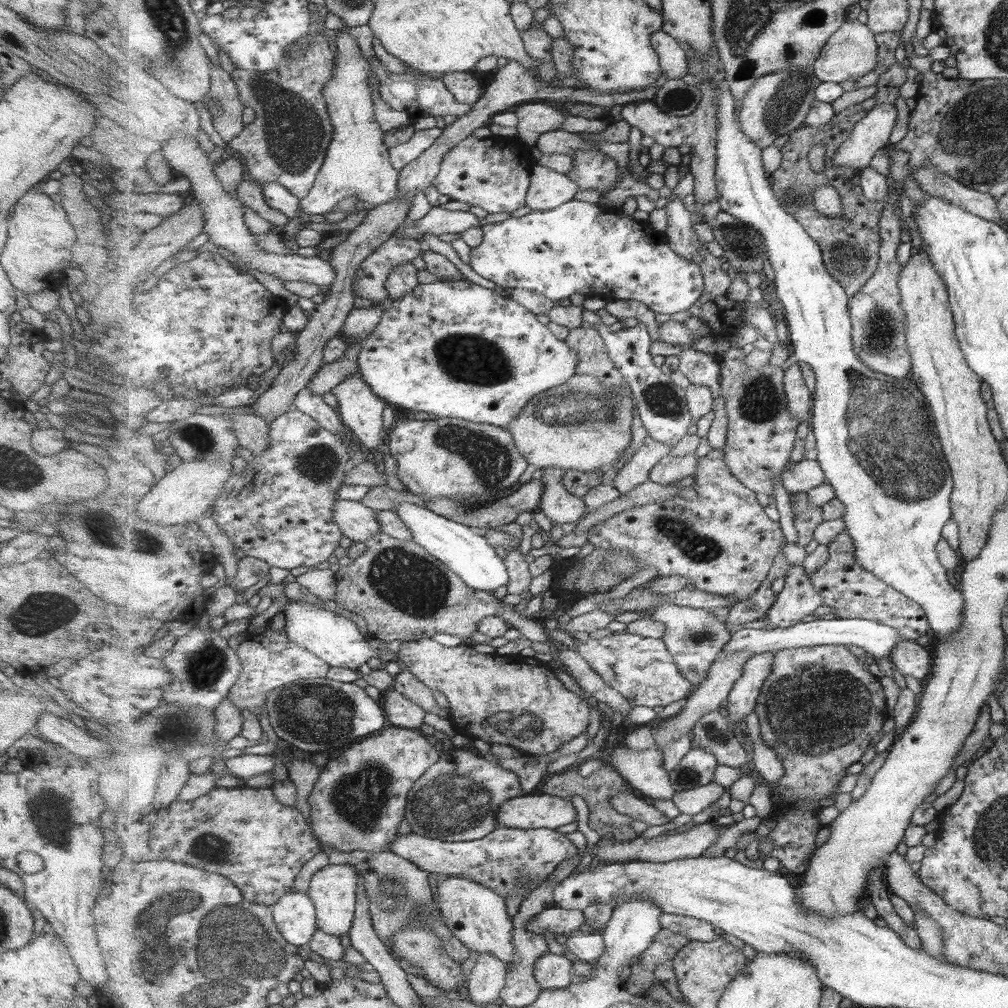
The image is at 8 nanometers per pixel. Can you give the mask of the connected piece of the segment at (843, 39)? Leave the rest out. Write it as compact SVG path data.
M845 20L839 31L829 39L821 56L815 63L815 73L822 82L833 82L839 84L853 77L863 78L867 76L876 66L879 66L879 48L877 47L877 36L869 26L858 22L858 20Z

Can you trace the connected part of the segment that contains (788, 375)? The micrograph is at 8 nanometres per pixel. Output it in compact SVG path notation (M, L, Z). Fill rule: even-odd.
M793 363L785 370L784 387L792 417L800 422L810 422L814 405L813 392L809 390L798 363Z

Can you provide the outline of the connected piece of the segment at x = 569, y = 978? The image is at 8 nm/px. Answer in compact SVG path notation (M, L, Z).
M545 953L535 961L535 977L542 990L563 990L573 983L573 961L559 954Z

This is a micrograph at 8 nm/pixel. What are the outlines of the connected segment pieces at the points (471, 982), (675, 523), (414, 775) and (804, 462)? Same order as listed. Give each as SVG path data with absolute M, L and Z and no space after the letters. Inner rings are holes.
M486 952L479 955L468 978L467 991L472 1003L493 1004L501 997L508 976L507 962L503 962Z
M711 449L704 457L700 458L700 466L695 471L695 481L692 484L692 488L696 491L698 498L687 499L683 496L673 496L669 499L659 499L659 502L653 502L653 504L645 504L645 506L635 506L635 508L629 508L625 512L619 512L617 516L611 516L607 520L603 520L603 524L597 524L591 532L588 534L589 541L595 548L601 548L601 550L609 550L609 552L629 552L637 558L638 570L643 570L647 566L652 566L657 569L657 574L666 576L686 576L690 580L690 584L694 585L702 591L712 592L724 597L731 597L736 600L736 603L743 602L750 599L755 592L757 592L765 580L768 579L769 571L773 568L773 563L777 559L777 555L781 553L781 547L785 543L786 536L781 529L778 522L773 522L767 514L765 514L765 508L759 504L757 500L757 494L752 489L745 487L743 482L739 481L731 472L728 464L726 463L726 450L723 449Z
M391 724L381 733L353 743L321 769L307 798L317 838L339 852L391 851L390 844L400 835L399 824L406 818L411 789L441 755L439 745L431 744L419 729Z
M803 458L790 471L783 473L783 485L791 494L810 493L823 484L827 484L826 475L817 459Z

